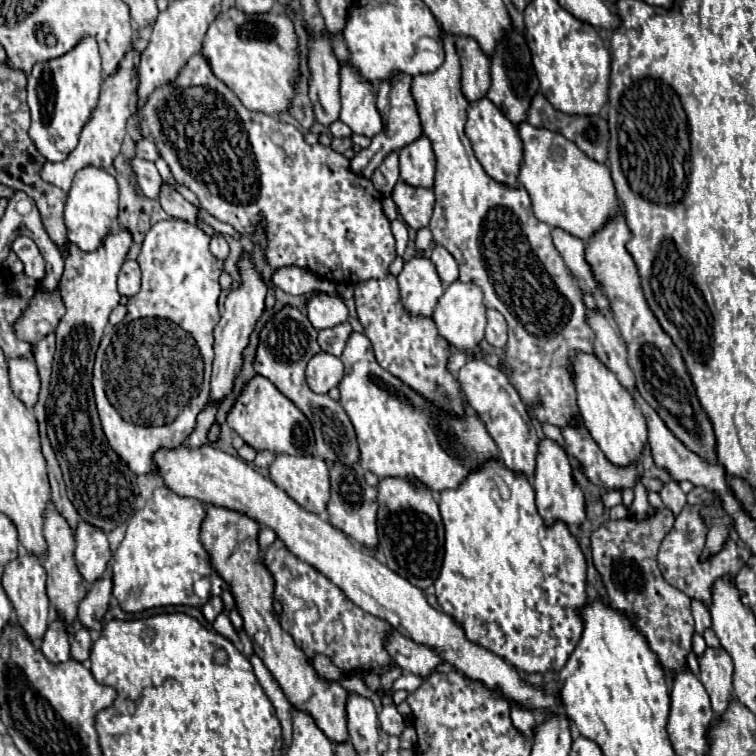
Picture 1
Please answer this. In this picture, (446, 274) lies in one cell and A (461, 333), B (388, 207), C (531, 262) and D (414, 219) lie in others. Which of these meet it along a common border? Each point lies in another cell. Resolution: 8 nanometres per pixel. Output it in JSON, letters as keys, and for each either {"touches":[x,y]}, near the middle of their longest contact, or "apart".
{"A":{"touches":[451,281]},"B":"apart","C":{"touches":[451,256]},"D":"apart"}

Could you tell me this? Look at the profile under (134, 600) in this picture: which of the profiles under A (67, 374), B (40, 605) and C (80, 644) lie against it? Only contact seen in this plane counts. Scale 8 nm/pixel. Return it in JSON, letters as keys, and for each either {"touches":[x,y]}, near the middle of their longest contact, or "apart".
{"A":{"touches":[132,514]},"B":"apart","C":"apart"}

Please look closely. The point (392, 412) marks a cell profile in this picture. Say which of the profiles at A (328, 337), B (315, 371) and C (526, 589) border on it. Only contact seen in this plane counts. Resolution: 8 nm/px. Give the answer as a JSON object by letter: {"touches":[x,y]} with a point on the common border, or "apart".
{"A":{"touches":[345,343]},"B":{"touches":[342,372]},"C":{"touches":[467,475]}}

